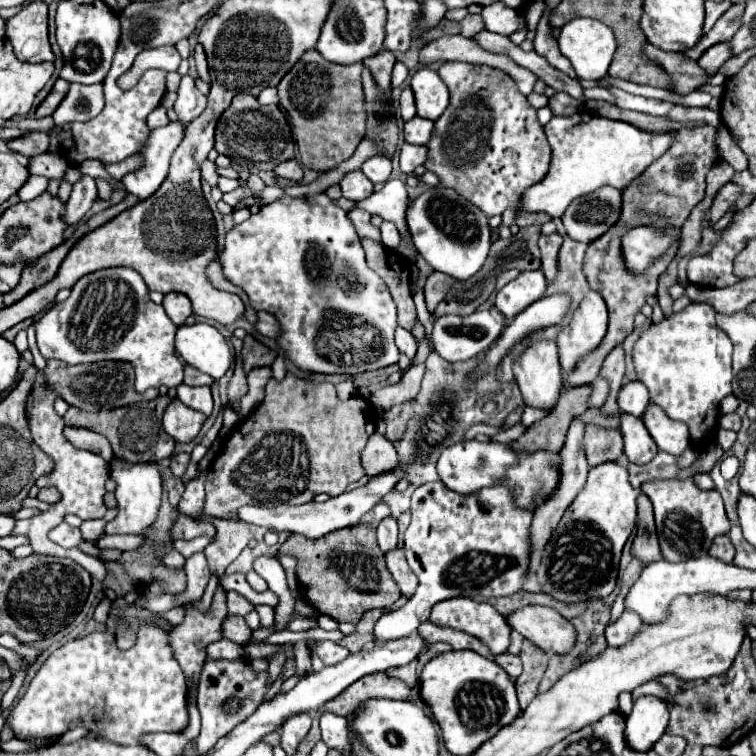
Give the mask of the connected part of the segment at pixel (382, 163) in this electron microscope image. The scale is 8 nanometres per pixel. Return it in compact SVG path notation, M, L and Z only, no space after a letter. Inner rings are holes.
M376 155L376 157L370 157L368 161L364 161L364 165L360 169L372 183L386 183L392 173L392 163L384 155Z

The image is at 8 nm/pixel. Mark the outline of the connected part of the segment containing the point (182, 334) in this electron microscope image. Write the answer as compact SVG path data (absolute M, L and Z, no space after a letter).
M208 323L178 327L176 351L188 365L214 379L220 379L232 363L232 351L226 339Z

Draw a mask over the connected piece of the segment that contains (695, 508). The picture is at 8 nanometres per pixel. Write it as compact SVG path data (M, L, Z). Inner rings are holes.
M664 479L664 481L646 481L642 483L642 493L646 493L654 505L654 515L656 515L656 531L660 539L660 551L662 559L678 563L702 557L716 535L724 535L730 529L730 521L724 511L722 497L716 489L712 491L702 491L698 489L692 479L676 481L676 479Z

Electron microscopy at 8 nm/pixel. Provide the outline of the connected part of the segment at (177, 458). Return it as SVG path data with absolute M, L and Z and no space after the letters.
M178 453L178 455L172 455L170 457L170 471L176 475L176 477L182 477L186 467L188 467L188 461L190 461L190 455L188 453Z

